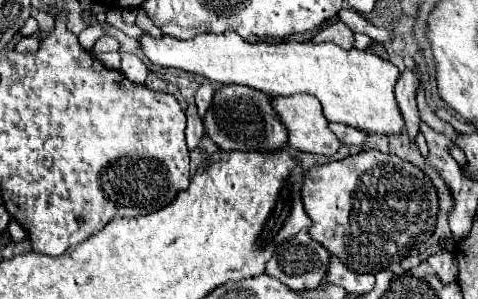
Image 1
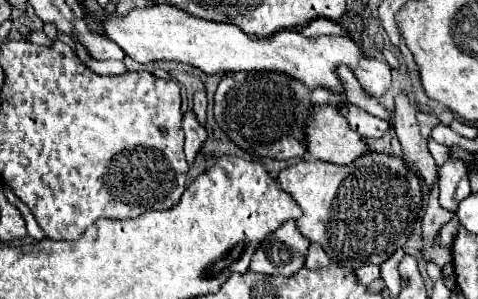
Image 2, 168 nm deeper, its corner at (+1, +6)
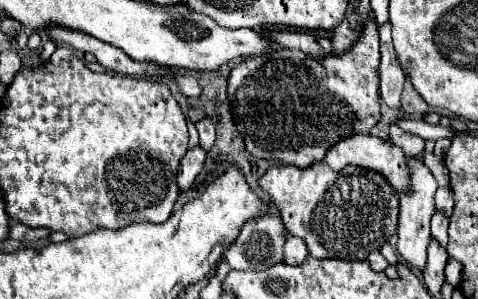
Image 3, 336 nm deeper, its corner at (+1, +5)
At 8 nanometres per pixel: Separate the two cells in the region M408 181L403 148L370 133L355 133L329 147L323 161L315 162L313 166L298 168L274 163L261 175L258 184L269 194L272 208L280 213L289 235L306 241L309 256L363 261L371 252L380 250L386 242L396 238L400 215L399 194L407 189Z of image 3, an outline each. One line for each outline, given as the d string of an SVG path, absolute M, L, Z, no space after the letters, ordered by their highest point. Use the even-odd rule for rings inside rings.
M370 133L350 134L329 147L328 151L326 151L326 155L324 155L323 161L326 162L326 165L330 166L330 169L334 170L334 172L340 172L345 166L353 165L383 174L384 178L392 183L392 187L395 187L397 195L407 189L409 175L405 167L404 150L392 144L389 139L383 140L383 138L371 135Z
M324 161L315 162L307 168L274 163L261 175L258 184L269 194L272 208L280 213L289 235L304 239L309 256L314 258L363 261L371 252L380 250L386 242L396 238L400 215L399 195L392 183L374 170L348 165L340 172L334 172Z

